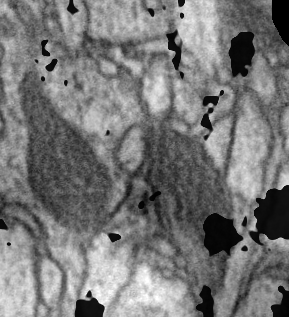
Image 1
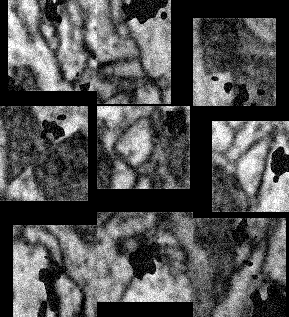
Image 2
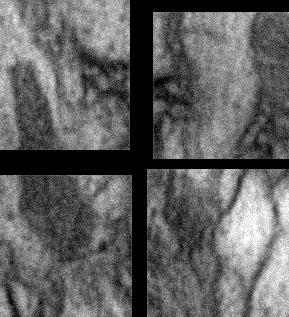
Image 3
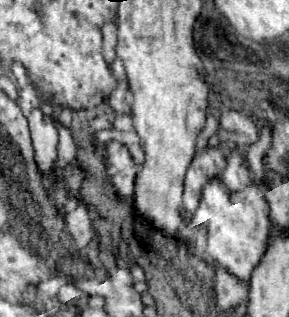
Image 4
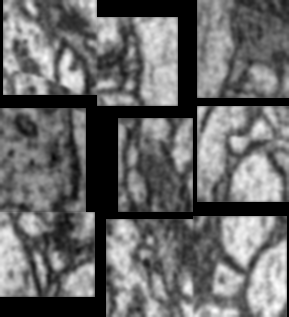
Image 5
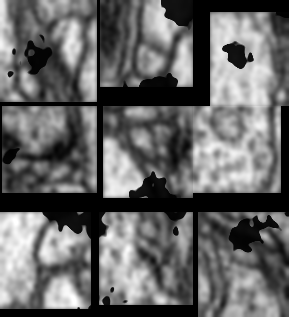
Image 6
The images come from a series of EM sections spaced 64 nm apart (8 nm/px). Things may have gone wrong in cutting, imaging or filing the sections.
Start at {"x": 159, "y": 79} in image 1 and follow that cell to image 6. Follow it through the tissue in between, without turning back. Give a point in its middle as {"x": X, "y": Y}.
{"x": 67, "y": 34}

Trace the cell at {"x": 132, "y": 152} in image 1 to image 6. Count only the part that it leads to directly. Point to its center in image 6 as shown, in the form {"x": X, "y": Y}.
{"x": 29, "y": 87}

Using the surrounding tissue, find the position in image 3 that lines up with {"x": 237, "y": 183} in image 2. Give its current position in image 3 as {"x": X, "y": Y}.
{"x": 211, "y": 199}

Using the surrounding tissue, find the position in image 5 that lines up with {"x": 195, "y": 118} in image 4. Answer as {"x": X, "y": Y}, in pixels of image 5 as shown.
{"x": 223, "y": 64}

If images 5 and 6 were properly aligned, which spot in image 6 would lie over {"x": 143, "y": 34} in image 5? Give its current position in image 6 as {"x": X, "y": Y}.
{"x": 92, "y": 123}

